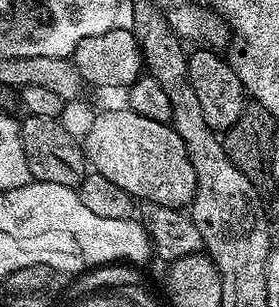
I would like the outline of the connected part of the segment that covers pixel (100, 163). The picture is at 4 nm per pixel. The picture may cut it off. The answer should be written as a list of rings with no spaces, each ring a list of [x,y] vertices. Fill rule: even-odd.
[[[127,106],[112,108],[93,118],[84,140],[82,136],[82,147],[91,171],[110,178],[114,186],[122,186],[137,201],[179,209],[191,205],[196,193],[194,166],[190,166],[190,154],[171,123],[142,118]]]

